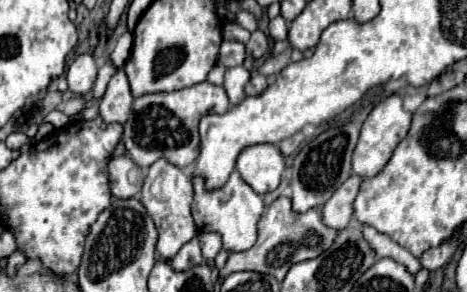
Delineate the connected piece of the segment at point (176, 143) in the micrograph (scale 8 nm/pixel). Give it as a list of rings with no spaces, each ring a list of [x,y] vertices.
[[[200,82],[190,88],[182,88],[176,92],[158,92],[144,94],[134,100],[132,114],[124,124],[122,142],[132,156],[132,160],[140,166],[152,166],[158,158],[170,160],[178,168],[190,166],[198,156],[198,122],[204,114],[222,114],[230,106],[228,96],[222,86],[214,86],[210,82]]]

